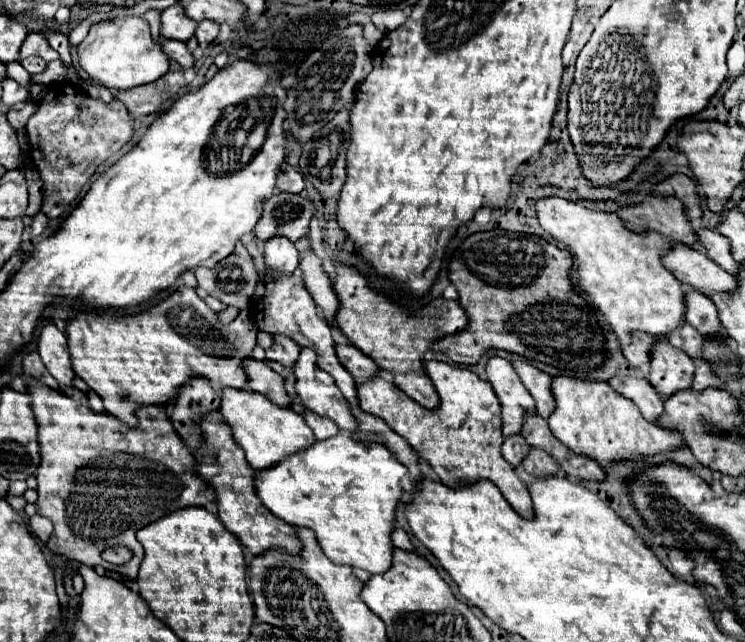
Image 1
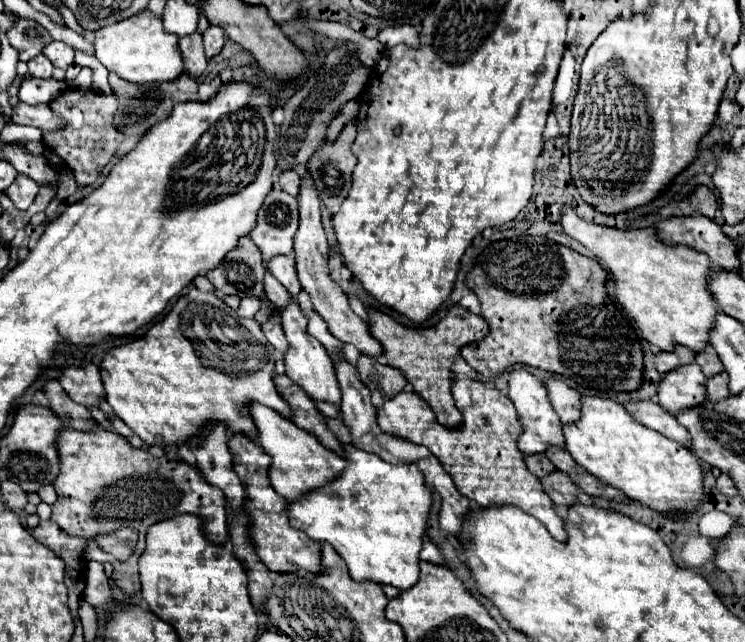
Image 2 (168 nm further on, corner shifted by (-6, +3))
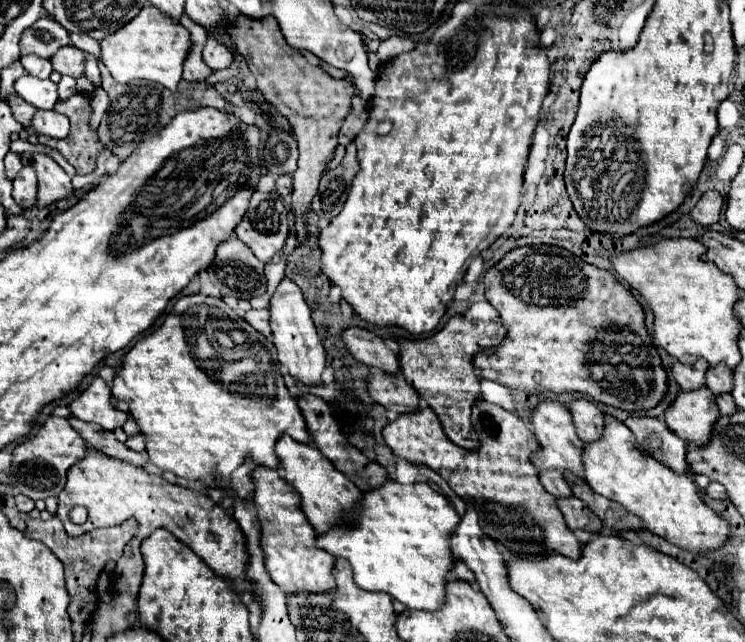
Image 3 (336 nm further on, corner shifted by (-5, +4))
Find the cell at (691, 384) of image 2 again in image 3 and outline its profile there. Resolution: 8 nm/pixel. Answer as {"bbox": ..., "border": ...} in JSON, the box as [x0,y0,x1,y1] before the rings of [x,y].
{"bbox":[665,389,719,445],"border":[[[707,389],[681,391],[675,401],[665,411],[665,423],[685,441],[703,445],[709,441],[711,427],[717,421],[719,411],[715,405],[715,395]]]}

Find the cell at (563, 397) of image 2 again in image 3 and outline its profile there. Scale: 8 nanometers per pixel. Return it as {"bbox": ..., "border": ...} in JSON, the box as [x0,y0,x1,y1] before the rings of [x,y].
{"bbox":[567,399,603,443],"border":[[[573,399],[567,407],[571,411],[573,425],[575,425],[575,431],[577,431],[577,435],[579,435],[581,441],[591,443],[593,439],[599,439],[601,437],[603,415],[601,415],[599,407],[593,401]]]}

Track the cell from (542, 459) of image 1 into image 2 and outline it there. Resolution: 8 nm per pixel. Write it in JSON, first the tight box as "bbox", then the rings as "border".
{"bbox":[540,470,578,508],"border":[[[556,470],[552,472],[552,476],[546,476],[540,482],[542,482],[544,492],[552,498],[554,504],[570,508],[572,504],[578,502],[578,488],[568,480],[568,476],[564,476],[564,472]]]}

